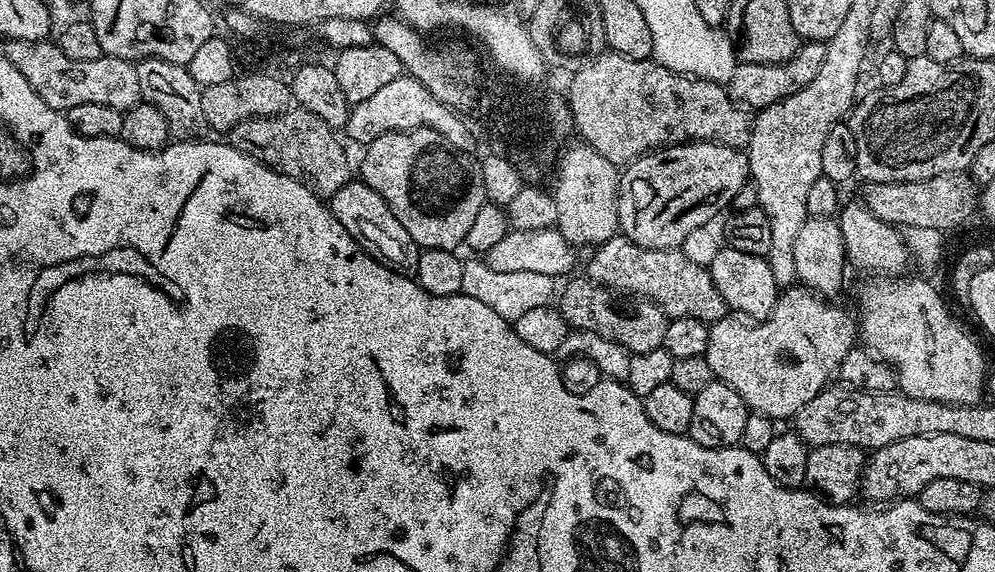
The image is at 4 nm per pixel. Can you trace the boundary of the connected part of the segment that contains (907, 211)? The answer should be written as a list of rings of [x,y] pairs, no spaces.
[[[951,172],[938,174],[938,178],[926,178],[918,182],[874,182],[865,183],[859,199],[879,220],[903,229],[921,227],[923,229],[938,230],[943,234],[950,233],[951,228],[964,224],[978,208],[978,185],[968,172]]]

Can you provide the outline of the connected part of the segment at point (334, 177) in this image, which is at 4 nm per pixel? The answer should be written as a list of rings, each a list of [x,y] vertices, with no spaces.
[[[293,106],[287,112],[277,116],[255,116],[246,122],[238,122],[226,134],[226,142],[234,146],[242,154],[262,162],[267,168],[275,168],[286,173],[290,178],[302,182],[302,186],[309,188],[316,196],[321,198],[330,198],[338,194],[338,190],[347,182],[353,179],[354,168],[348,165],[348,156],[344,153],[344,148],[340,145],[337,133],[318,114],[310,114],[310,110],[299,106]]]

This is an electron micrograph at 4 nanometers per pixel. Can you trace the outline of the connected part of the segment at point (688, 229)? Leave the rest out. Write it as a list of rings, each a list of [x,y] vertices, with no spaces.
[[[705,140],[686,144],[671,144],[669,148],[657,148],[636,157],[623,169],[618,190],[618,222],[620,232],[643,248],[680,248],[687,236],[692,236],[703,224],[716,216],[719,208],[728,208],[734,194],[749,183],[747,151],[722,146]]]

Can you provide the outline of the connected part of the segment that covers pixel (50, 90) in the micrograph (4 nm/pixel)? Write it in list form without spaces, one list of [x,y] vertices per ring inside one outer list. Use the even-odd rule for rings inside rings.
[[[51,39],[42,40],[5,40],[2,44],[2,55],[26,82],[30,82],[30,90],[46,102],[55,112],[67,114],[74,106],[82,106],[82,102],[95,102],[98,106],[114,106],[114,110],[125,113],[135,104],[141,103],[138,90],[138,70],[131,60],[99,56],[94,62],[77,62],[74,58],[66,58],[62,54],[59,43]]]

